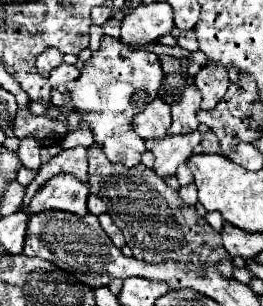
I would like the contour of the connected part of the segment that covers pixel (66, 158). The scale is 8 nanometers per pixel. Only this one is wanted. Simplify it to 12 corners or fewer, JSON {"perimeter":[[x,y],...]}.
{"perimeter":[[84,147],[64,149],[44,163],[26,187],[26,201],[48,177],[70,173],[88,183],[88,159]]}

